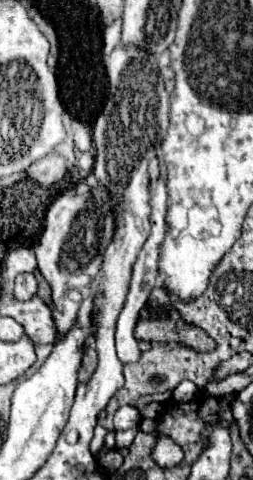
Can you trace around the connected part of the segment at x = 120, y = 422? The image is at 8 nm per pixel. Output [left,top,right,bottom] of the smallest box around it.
[114,405,140,431]

